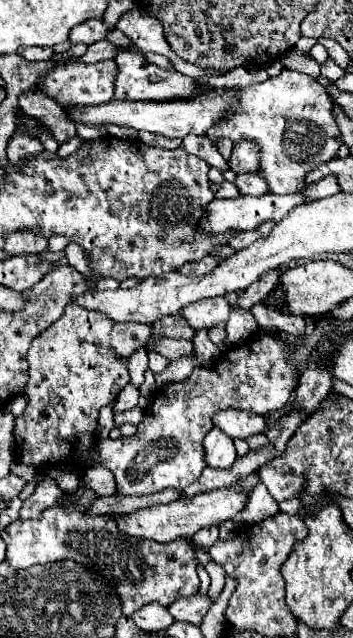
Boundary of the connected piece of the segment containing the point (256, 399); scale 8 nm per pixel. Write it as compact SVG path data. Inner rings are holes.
M261 333L225 353L217 363L217 370L215 367L195 369L189 379L157 391L155 401L145 409L145 421L133 437L101 443L101 465L115 475L117 493L151 495L167 487L185 489L197 481L203 469L209 467L203 439L213 429L213 415L217 411L243 409L265 415L287 405L299 383L299 369L287 355L291 355L291 349L279 335Z

